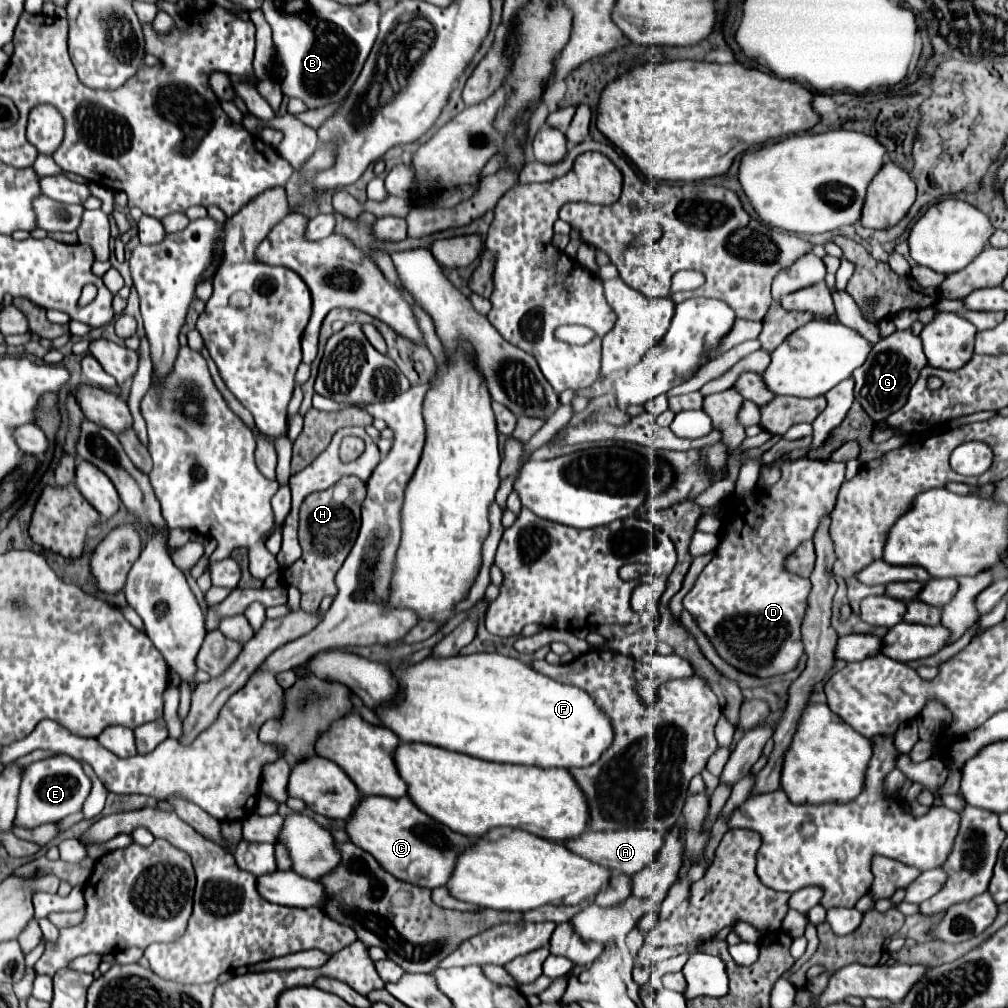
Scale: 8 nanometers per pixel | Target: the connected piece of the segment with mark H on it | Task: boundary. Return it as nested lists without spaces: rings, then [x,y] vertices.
[[[356,480],[352,486],[332,486],[324,492],[310,494],[300,506],[300,546],[302,556],[288,570],[282,570],[284,584],[296,586],[302,594],[300,606],[302,610],[314,612],[320,606],[320,600],[326,594],[336,594],[338,588],[334,584],[334,576],[344,564],[350,548],[360,530],[360,504],[366,496],[366,484]]]

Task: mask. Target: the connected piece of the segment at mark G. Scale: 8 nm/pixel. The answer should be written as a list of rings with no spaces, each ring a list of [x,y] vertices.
[[[896,330],[894,334],[882,338],[878,344],[872,346],[868,360],[856,368],[854,372],[854,398],[866,410],[866,414],[874,420],[886,420],[890,414],[900,410],[906,400],[912,384],[918,380],[920,370],[928,364],[922,352],[922,340],[912,334],[912,330]]]

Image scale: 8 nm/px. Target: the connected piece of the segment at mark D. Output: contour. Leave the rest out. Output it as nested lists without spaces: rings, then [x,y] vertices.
[[[800,458],[796,462],[780,462],[782,478],[768,490],[756,490],[748,500],[734,500],[730,512],[726,514],[726,530],[720,530],[720,544],[712,562],[702,570],[696,586],[684,596],[684,608],[692,614],[698,628],[708,636],[714,650],[722,660],[726,660],[736,670],[756,676],[772,678],[786,674],[798,666],[800,656],[804,654],[804,644],[800,638],[800,626],[804,612],[808,608],[808,592],[812,582],[784,570],[784,560],[794,552],[800,542],[810,540],[814,530],[820,526],[822,516],[830,514],[838,490],[844,482],[846,464],[840,462],[818,462],[810,458]]]

